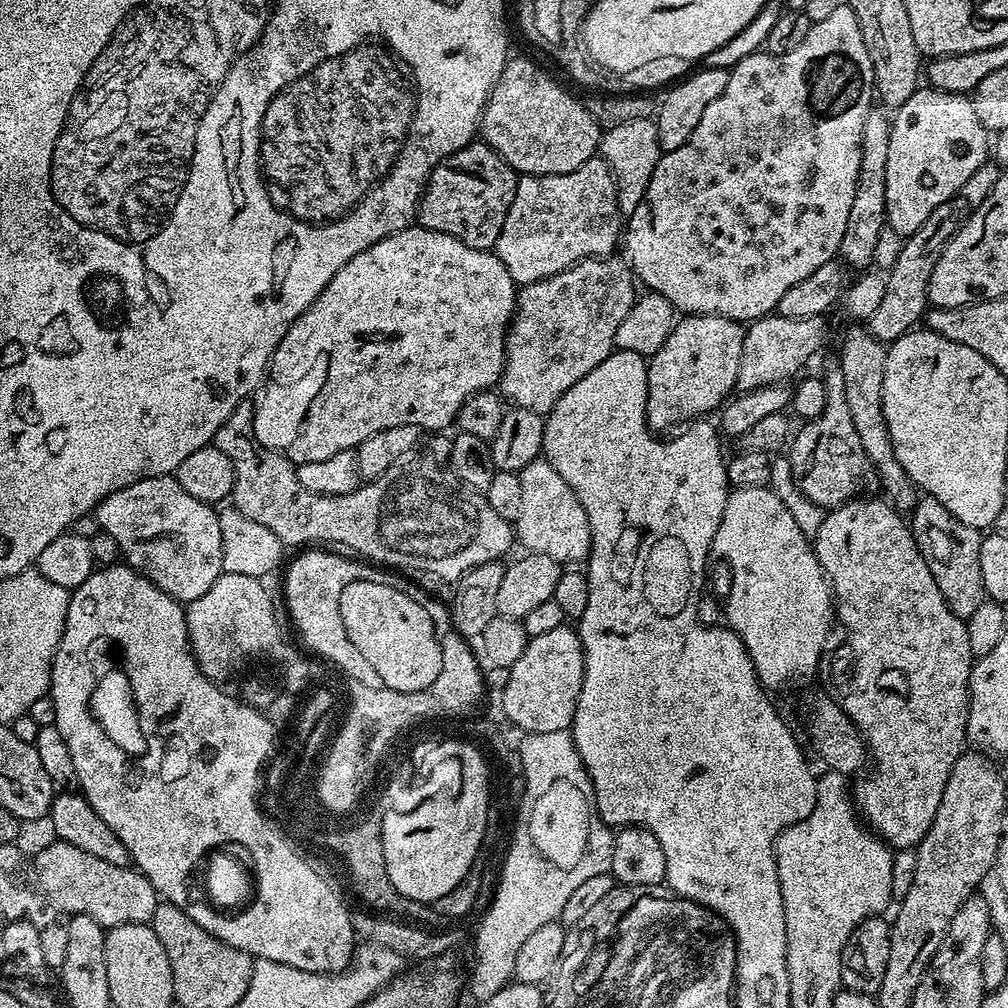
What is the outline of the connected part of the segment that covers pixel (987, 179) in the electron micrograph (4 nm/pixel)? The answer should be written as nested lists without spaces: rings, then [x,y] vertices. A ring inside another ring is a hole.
[[[986,162],[962,182],[958,195],[950,197],[942,206],[914,230],[912,236],[903,241],[900,253],[896,256],[896,261],[892,264],[892,269],[886,272],[886,295],[882,298],[882,303],[878,310],[866,321],[866,327],[877,340],[891,342],[902,338],[902,334],[913,331],[925,319],[930,307],[928,302],[928,287],[930,286],[930,274],[934,274],[934,266],[938,266],[938,258],[942,258],[942,250],[954,238],[954,234],[961,228],[968,219],[972,217],[973,207],[981,204],[982,201],[994,190],[995,184],[1002,171],[1001,165],[996,162]]]

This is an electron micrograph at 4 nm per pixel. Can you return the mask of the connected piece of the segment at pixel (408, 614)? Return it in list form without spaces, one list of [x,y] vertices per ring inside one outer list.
[[[355,580],[342,590],[342,626],[354,642],[358,654],[378,670],[378,678],[385,689],[394,692],[426,690],[442,670],[442,650],[438,629],[432,624],[432,613],[426,611],[421,601],[410,598],[402,590],[380,580]]]

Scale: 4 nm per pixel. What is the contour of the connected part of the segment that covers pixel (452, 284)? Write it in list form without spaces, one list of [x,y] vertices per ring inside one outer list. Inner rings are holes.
[[[409,226],[400,232],[390,234],[374,246],[362,250],[362,254],[354,254],[334,278],[318,294],[318,298],[305,310],[286,330],[282,342],[278,342],[278,350],[272,355],[276,364],[280,360],[300,360],[300,356],[316,356],[316,360],[332,360],[332,368],[328,368],[328,384],[320,388],[320,396],[316,396],[316,404],[312,404],[312,416],[304,420],[304,428],[300,428],[300,436],[296,436],[296,444],[292,444],[292,455],[288,458],[293,464],[306,462],[322,462],[322,458],[330,458],[339,452],[351,452],[370,434],[378,434],[378,430],[390,430],[390,426],[418,426],[422,430],[428,428],[444,428],[460,415],[460,408],[476,392],[492,390],[499,385],[500,375],[504,373],[504,338],[512,323],[512,313],[516,310],[516,294],[518,286],[510,278],[510,270],[502,266],[495,251],[483,252],[477,248],[466,246],[466,242],[458,242],[450,234],[435,232],[429,228]]]

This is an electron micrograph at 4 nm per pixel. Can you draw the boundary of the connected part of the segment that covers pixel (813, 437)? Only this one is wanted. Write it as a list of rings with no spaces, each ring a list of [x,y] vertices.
[[[832,366],[828,373],[823,373],[822,379],[828,399],[826,406],[818,418],[801,423],[797,432],[795,429],[790,440],[792,453],[787,453],[786,458],[792,467],[792,477],[798,490],[802,490],[802,494],[806,494],[806,498],[810,498],[810,502],[818,507],[831,510],[847,500],[875,493],[880,480],[876,477],[870,458],[866,458],[866,450],[862,450],[858,430],[854,430],[854,418],[850,418],[850,406],[846,406],[842,370]]]

